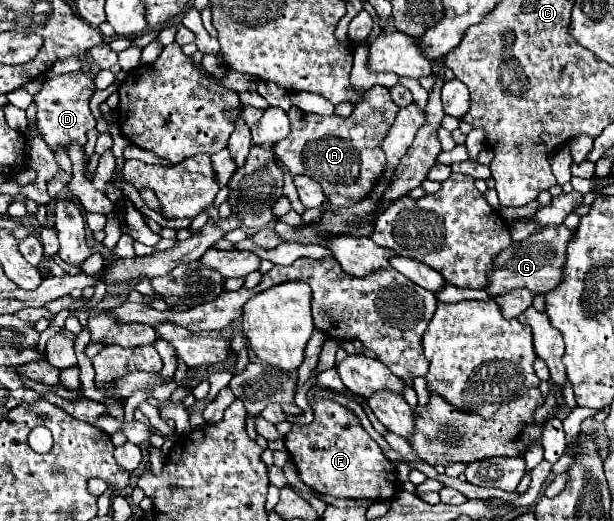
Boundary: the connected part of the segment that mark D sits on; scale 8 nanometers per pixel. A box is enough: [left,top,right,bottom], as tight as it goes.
[34,72,96,150]

